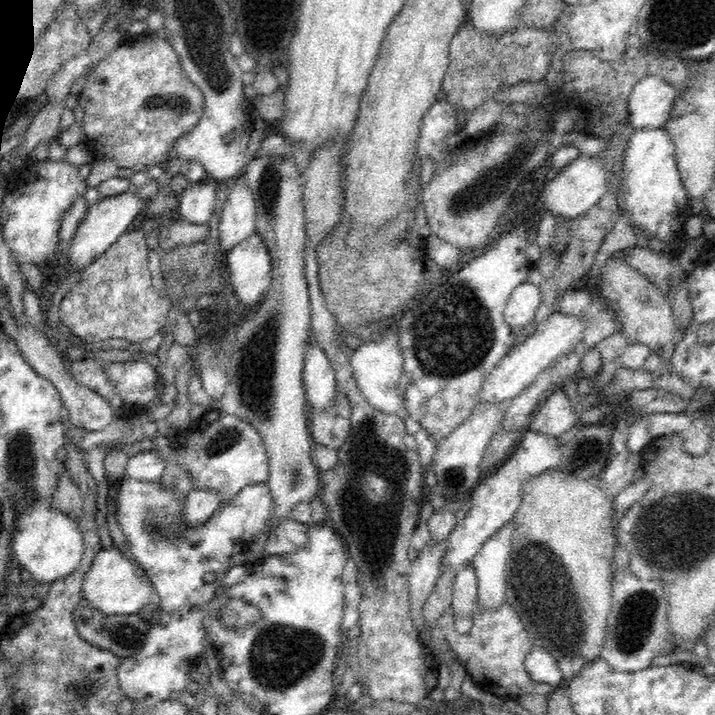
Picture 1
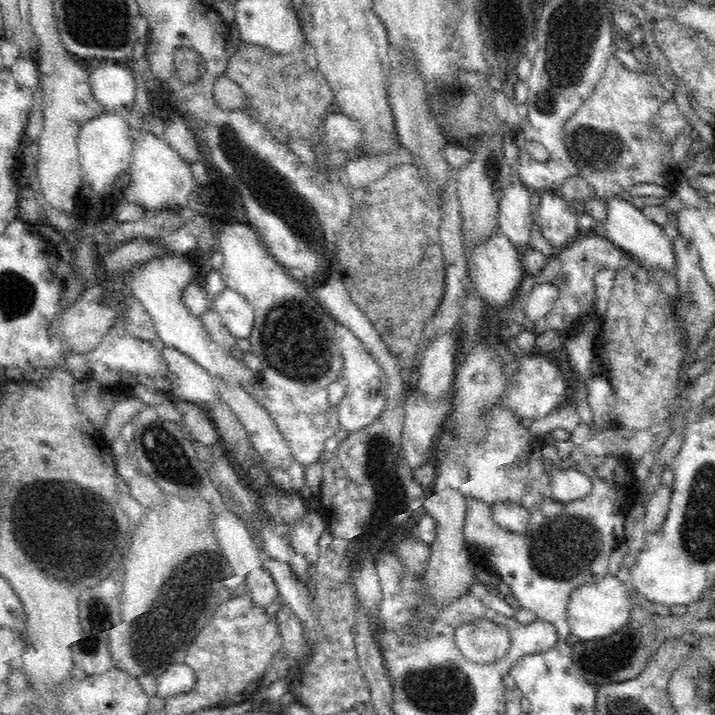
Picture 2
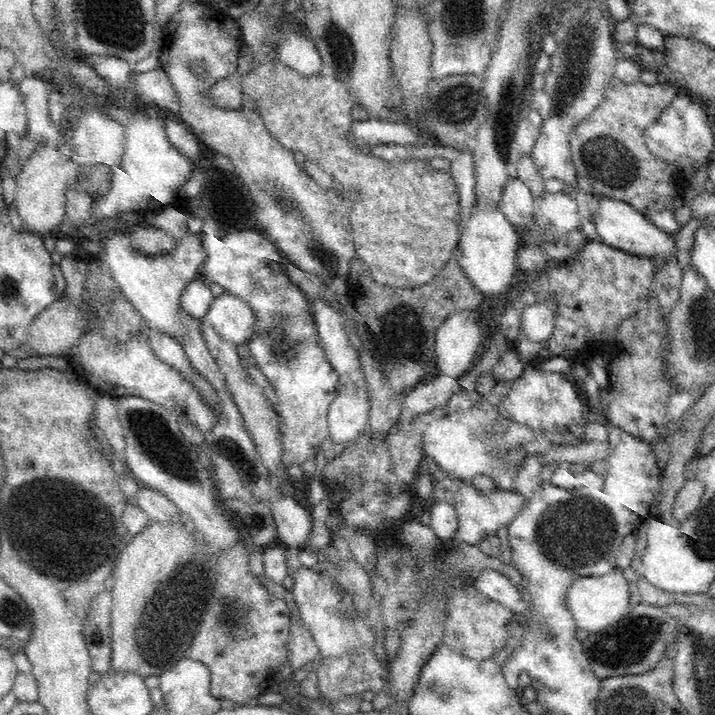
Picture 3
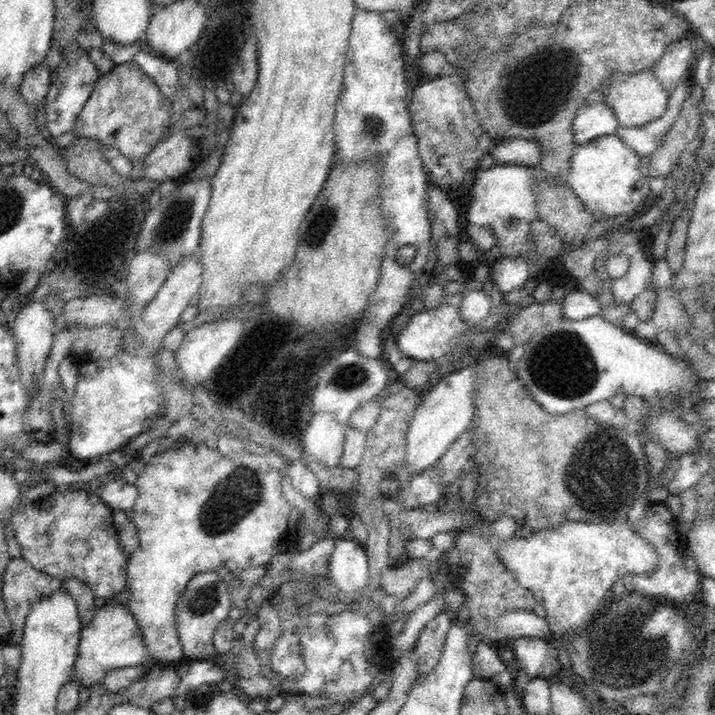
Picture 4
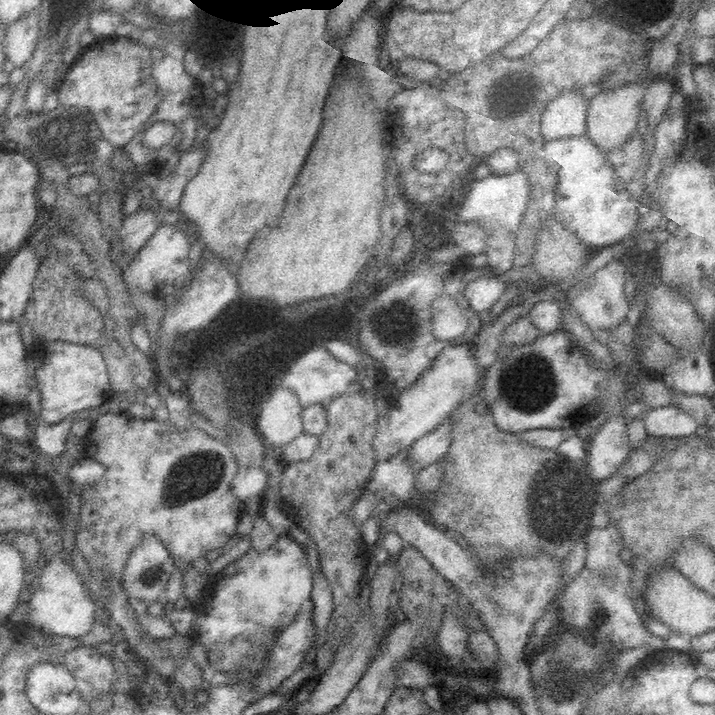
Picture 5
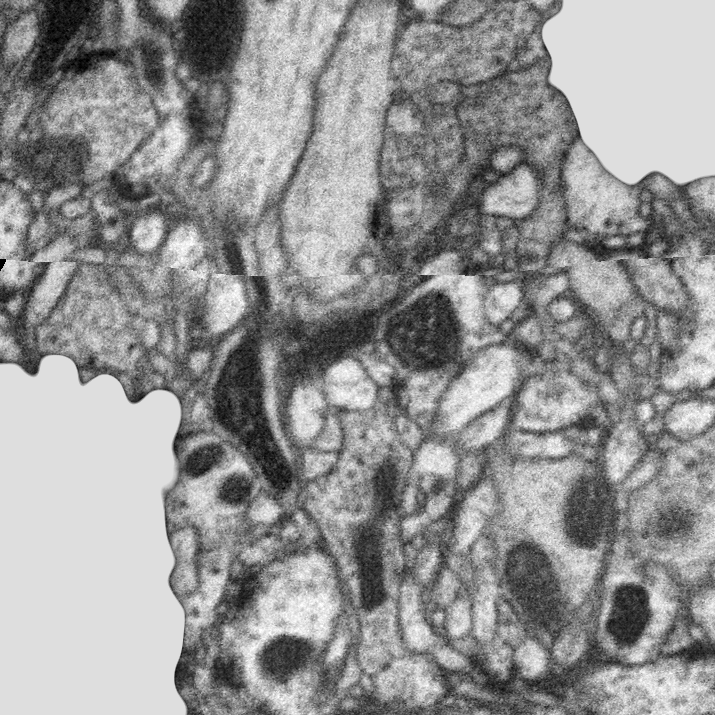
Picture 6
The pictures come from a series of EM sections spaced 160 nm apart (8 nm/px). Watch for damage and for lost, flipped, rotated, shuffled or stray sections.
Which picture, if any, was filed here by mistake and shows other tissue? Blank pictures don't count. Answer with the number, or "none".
none

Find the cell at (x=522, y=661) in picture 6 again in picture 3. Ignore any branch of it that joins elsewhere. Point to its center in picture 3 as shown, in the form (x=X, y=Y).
(x=185, y=689)

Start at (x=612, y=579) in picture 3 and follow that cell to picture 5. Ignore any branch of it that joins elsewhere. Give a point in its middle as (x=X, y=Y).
(x=61, y=605)

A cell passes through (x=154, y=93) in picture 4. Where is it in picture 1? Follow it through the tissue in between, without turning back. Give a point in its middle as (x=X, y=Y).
(x=137, y=102)

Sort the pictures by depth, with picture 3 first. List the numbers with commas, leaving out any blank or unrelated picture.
3, 2, 1, 6, 5, 4

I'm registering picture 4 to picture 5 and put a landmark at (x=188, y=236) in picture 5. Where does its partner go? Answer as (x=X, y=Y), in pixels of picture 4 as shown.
(x=213, y=254)

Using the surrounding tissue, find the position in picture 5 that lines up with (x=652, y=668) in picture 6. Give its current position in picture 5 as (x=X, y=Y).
(x=614, y=673)

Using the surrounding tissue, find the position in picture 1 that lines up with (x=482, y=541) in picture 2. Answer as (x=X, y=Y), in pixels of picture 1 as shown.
(x=244, y=521)

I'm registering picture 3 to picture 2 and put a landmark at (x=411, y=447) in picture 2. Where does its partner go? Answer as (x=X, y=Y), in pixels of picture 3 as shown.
(x=404, y=442)

